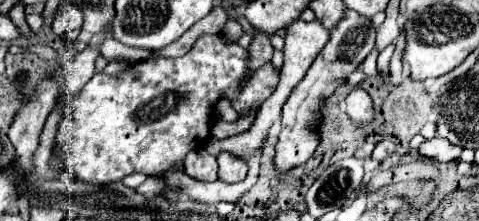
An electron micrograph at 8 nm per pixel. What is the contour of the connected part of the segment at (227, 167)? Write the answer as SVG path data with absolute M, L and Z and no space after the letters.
M220 154L218 156L218 178L222 182L234 184L234 182L242 182L248 174L248 166L244 160L232 156L232 154Z

